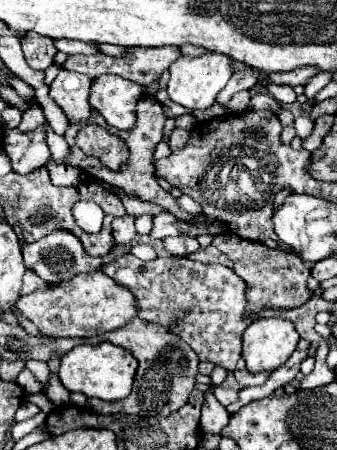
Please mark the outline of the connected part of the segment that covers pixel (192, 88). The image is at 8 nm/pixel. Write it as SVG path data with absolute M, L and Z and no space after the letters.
M205 53L201 57L179 57L171 67L169 67L171 79L167 85L169 99L187 107L189 111L195 109L209 109L215 103L217 93L227 85L227 81L233 75L231 67L231 57L221 55L221 53Z

